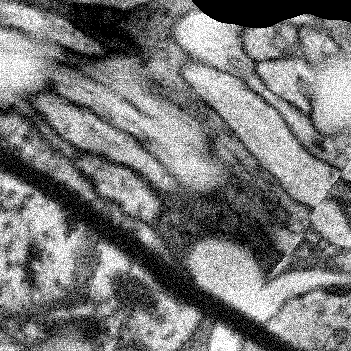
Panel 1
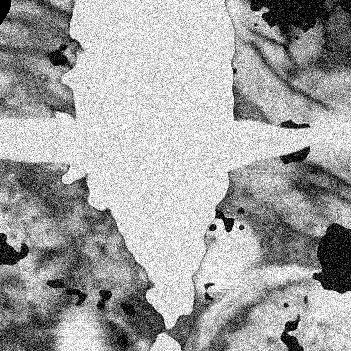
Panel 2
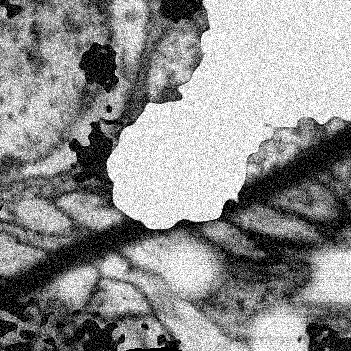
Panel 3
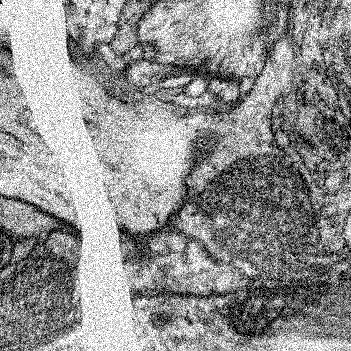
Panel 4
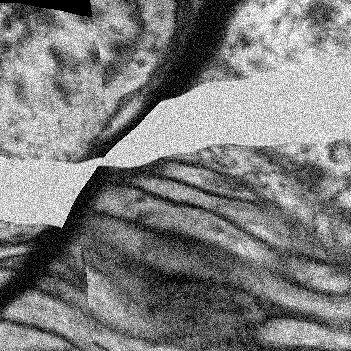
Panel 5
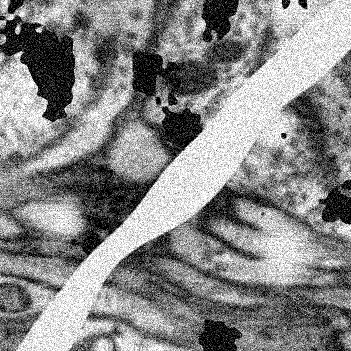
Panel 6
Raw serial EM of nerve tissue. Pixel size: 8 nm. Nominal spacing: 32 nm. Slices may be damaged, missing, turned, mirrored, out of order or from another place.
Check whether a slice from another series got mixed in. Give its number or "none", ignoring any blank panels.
4

